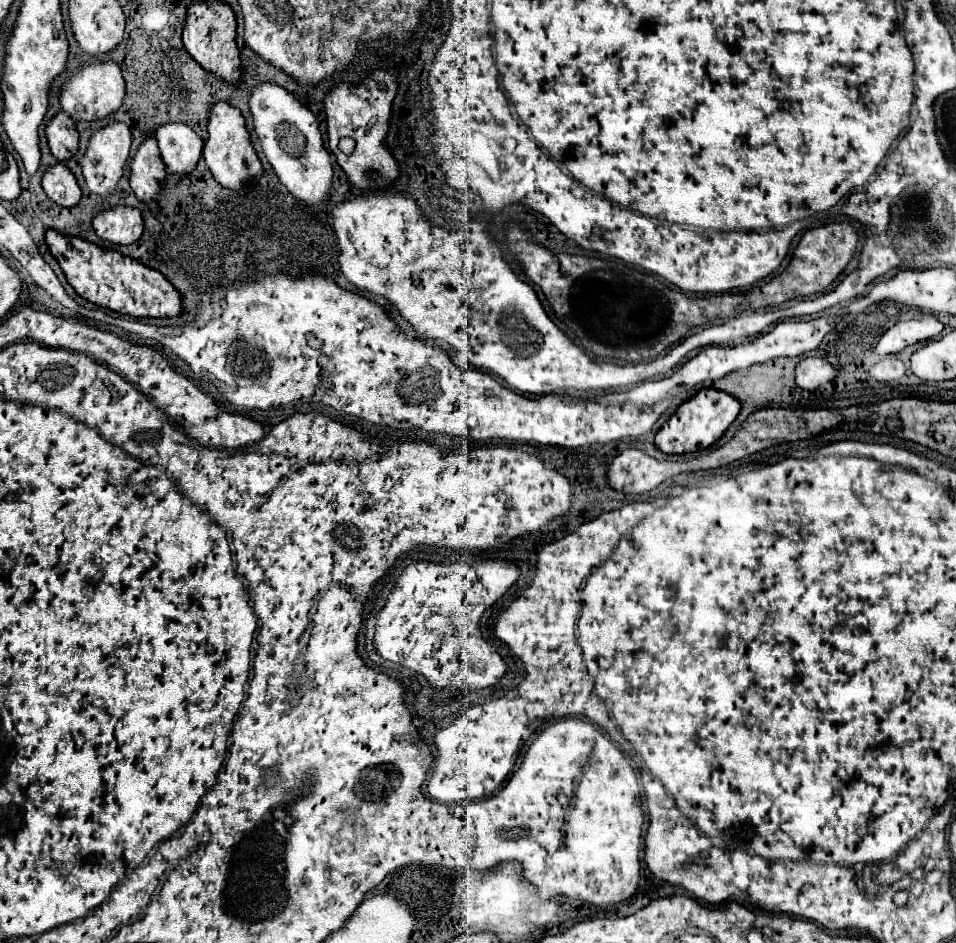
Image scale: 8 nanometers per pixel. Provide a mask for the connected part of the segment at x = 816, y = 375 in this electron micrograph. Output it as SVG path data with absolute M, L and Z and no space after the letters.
M805 357L795 367L795 381L801 389L817 389L835 377L835 369L823 357Z

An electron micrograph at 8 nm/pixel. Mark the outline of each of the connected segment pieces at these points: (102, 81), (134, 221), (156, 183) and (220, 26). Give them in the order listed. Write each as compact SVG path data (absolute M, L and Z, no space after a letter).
M103 61L103 63L83 65L83 69L75 73L63 87L59 103L63 111L75 121L97 121L121 109L123 97L125 97L125 81L123 81L119 65L113 61Z
M113 207L93 219L93 229L99 239L113 245L129 245L143 235L143 217L133 207Z
M147 139L145 143L141 143L141 147L137 149L131 161L129 183L137 199L141 203L149 203L157 199L157 195L161 193L161 183L165 183L165 175L167 169L157 149L157 141Z
M195 1L187 11L187 21L183 27L183 43L189 55L207 71L213 71L213 75L219 75L219 79L225 79L225 83L241 83L243 67L239 49L235 43L235 15L229 5L225 3L203 3Z

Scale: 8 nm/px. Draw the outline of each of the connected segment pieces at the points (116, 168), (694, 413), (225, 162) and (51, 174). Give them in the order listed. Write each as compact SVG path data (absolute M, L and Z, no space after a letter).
M115 121L93 133L87 153L81 161L83 177L85 177L85 183L91 193L95 193L99 197L107 197L117 191L119 179L123 177L123 167L129 157L129 149L131 149L131 131L129 131L129 127L125 127L125 123Z
M701 389L695 397L685 401L675 411L675 415L659 429L659 433L655 435L655 445L663 453L691 453L707 449L725 435L725 431L737 419L739 413L741 413L741 403L737 397L717 389Z
M229 103L213 105L207 131L209 131L209 139L205 141L203 159L205 159L211 175L217 179L217 183L221 183L221 187L231 189L231 191L241 191L241 187L245 187L247 183L251 183L253 179L263 175L263 165L253 149L251 135L245 127L245 119L239 113L239 109L231 107Z
M55 165L43 173L41 181L49 199L53 199L59 207L75 207L81 199L81 189L77 185L75 175L63 165Z

